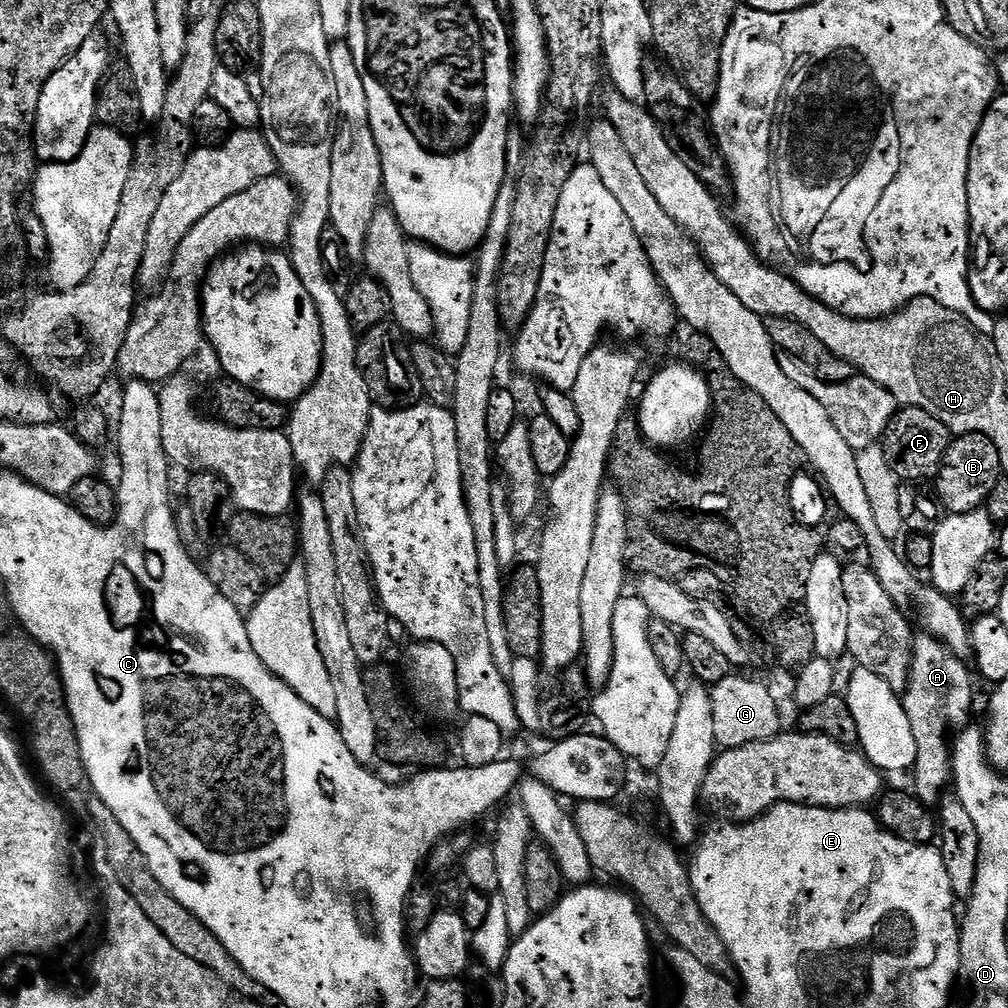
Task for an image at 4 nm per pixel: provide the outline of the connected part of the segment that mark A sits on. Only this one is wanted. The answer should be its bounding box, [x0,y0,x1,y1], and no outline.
[902,634,973,806]

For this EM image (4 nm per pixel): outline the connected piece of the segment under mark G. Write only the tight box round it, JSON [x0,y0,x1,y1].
[710,674,782,749]

